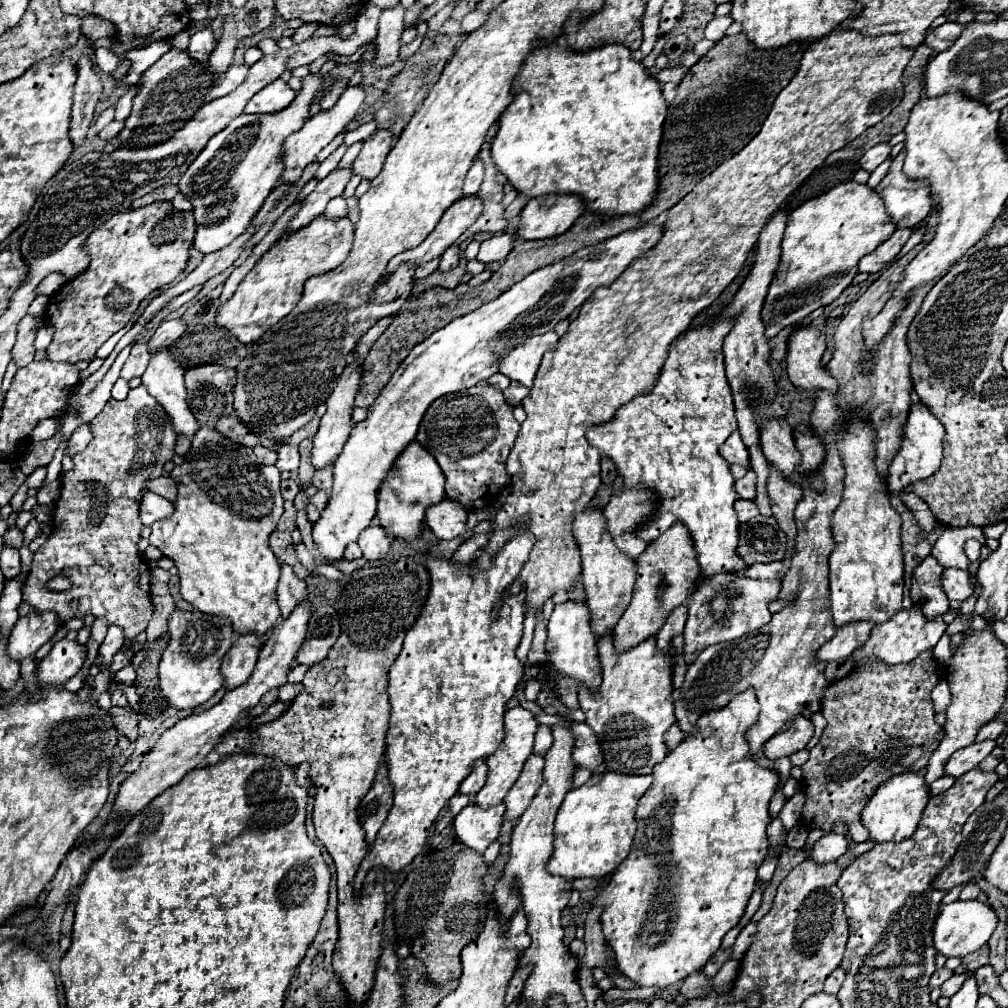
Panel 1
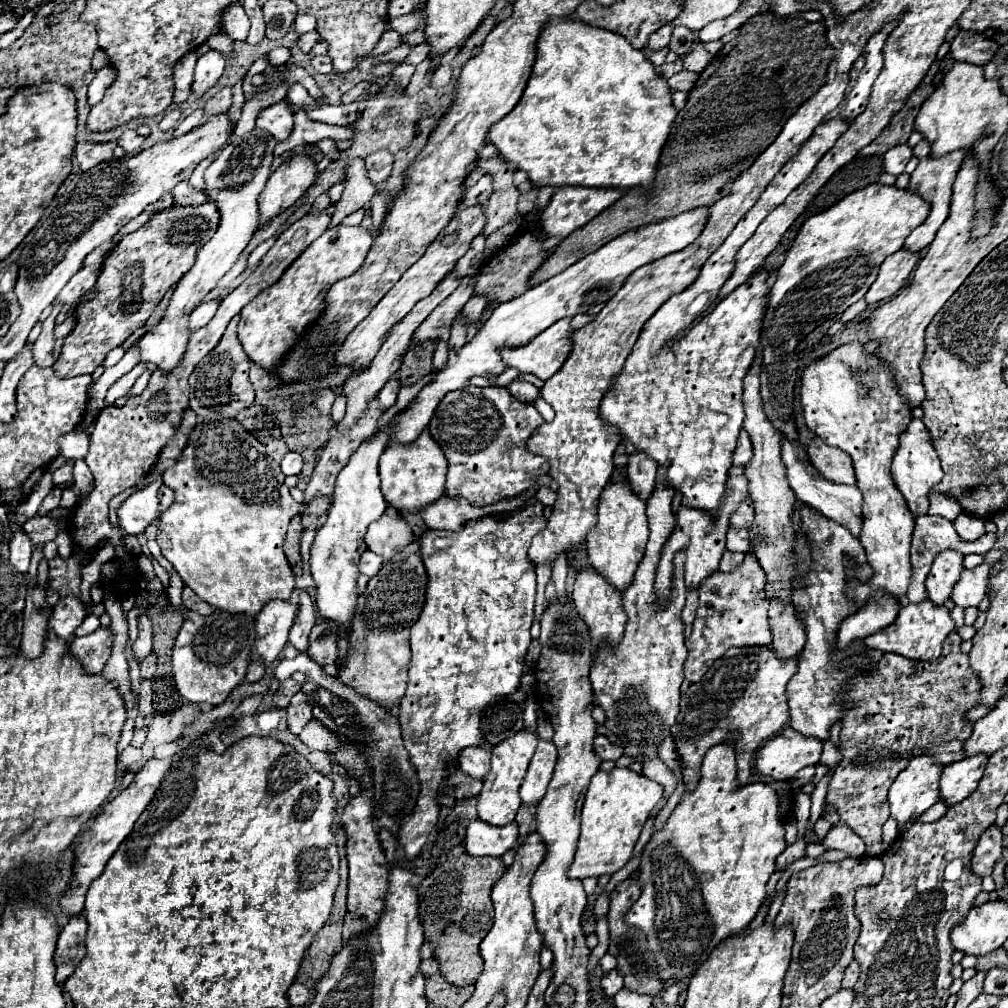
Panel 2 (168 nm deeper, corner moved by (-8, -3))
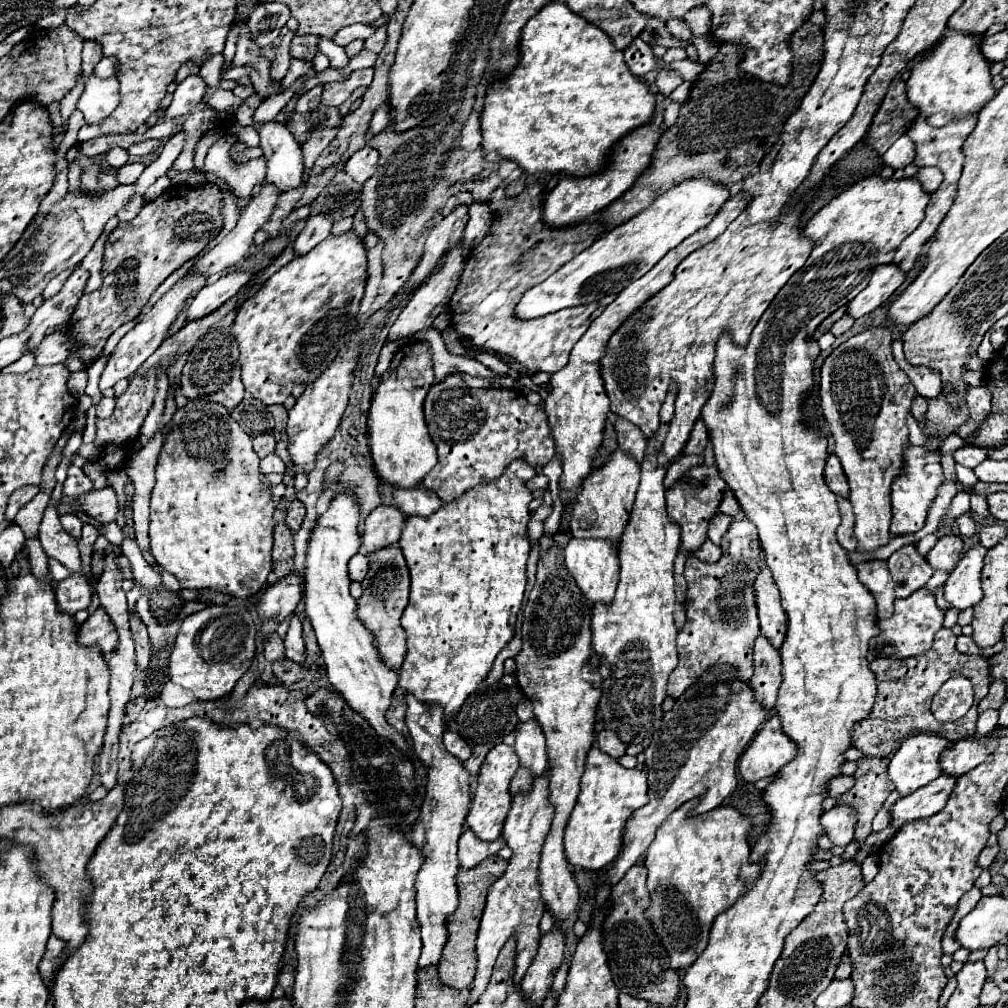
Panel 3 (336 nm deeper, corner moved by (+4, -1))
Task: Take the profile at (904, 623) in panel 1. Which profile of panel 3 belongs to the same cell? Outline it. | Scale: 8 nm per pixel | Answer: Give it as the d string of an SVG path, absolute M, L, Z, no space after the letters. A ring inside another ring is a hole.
M916 590L912 596L894 602L894 614L888 620L878 620L880 634L870 640L870 652L876 658L910 658L920 656L932 648L934 634L942 628L944 612L936 606L928 590Z

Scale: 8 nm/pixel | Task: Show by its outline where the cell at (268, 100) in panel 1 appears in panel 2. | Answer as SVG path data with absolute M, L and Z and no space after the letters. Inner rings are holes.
M280 100L266 110L260 112L260 118L256 120L256 126L266 130L276 142L284 142L294 128L294 112L292 104L288 100Z

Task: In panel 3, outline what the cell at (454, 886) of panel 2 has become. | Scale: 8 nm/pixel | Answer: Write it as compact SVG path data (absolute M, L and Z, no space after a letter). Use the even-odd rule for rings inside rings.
M490 856L488 860L484 860L484 864L478 864L476 868L460 868L460 872L456 874L456 886L458 886L458 908L454 912L454 916L448 916L448 940L444 944L442 950L442 958L438 964L438 976L446 986L452 988L468 988L474 980L474 970L476 970L476 932L478 932L478 924L480 924L480 916L484 910L484 902L486 902L486 892L490 888L490 884L502 876L506 868L506 860L498 858L498 856Z

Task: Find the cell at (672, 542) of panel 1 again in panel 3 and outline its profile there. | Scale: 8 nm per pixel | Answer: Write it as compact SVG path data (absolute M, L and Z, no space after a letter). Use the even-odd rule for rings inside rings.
M696 466L688 472L688 476L700 480L700 486L694 488L694 486L686 484L684 480L680 480L670 490L666 490L666 502L668 502L668 516L682 530L680 552L694 554L696 548L700 548L700 544L704 544L704 538L708 538L708 524L710 524L712 516L718 512L720 500L726 490L726 482L720 476L720 472L716 472L716 466Z

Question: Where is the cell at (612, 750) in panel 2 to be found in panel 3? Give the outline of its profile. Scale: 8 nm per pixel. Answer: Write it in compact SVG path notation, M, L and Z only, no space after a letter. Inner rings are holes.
M602 730L598 734L598 738L596 738L596 744L598 744L598 748L602 752L606 752L612 758L620 758L624 754L624 750L626 750L624 742L620 742L620 738L616 734L612 734L610 730Z

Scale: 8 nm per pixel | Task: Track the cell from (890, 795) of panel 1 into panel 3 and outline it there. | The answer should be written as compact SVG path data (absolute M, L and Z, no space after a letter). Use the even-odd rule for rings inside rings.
M918 734L902 742L888 766L888 780L894 784L900 796L908 796L940 776L940 754L946 746L950 746L950 742L936 734Z

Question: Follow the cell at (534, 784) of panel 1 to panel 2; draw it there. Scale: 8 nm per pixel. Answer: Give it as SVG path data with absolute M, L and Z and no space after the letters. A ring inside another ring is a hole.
M540 740L536 754L530 760L528 772L524 776L524 782L520 786L520 796L524 804L530 802L540 802L542 796L546 794L548 782L552 778L554 772L554 764L556 764L556 746L552 740Z

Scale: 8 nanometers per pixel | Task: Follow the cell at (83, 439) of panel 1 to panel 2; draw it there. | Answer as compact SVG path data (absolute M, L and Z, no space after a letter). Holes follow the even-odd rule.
M68 460L62 468L58 468L54 474L52 474L52 484L54 486L60 486L60 484L66 484L72 480L72 468L74 468L74 460Z

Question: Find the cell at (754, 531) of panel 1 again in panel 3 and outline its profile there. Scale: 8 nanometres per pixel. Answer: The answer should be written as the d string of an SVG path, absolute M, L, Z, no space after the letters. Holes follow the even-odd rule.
M718 512L718 514L712 518L712 522L708 524L708 538L710 538L714 544L720 544L732 522L734 522L734 520L732 520L730 516L724 516L722 512Z

